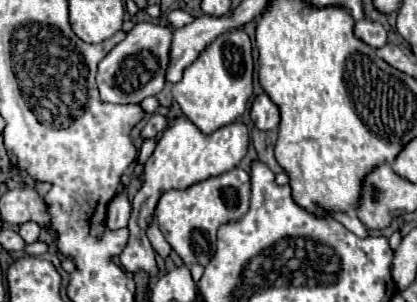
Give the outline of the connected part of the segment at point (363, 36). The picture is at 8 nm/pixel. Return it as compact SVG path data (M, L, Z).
M360 20L354 26L354 34L356 34L356 38L360 38L362 42L366 42L372 48L382 48L382 44L386 44L386 30L382 28L380 22Z

